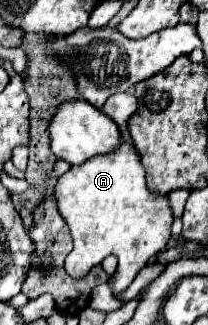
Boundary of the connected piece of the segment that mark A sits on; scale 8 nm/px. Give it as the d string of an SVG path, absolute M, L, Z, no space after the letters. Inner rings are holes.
M118 92L106 100L102 112L110 116L122 130L124 144L110 156L96 156L82 166L72 166L60 176L56 186L58 210L70 228L74 242L72 252L66 256L66 272L72 278L84 278L90 268L102 264L110 254L118 258L117 270L112 285L114 294L122 294L138 270L148 264L170 240L172 210L166 196L154 196L146 186L146 172L140 164L138 152L128 144L128 118L136 112L136 96L130 92Z

